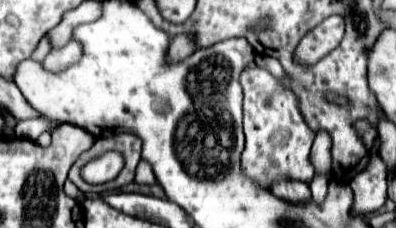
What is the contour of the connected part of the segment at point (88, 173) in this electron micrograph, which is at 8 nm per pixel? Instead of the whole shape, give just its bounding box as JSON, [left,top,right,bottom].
[81,152,123,184]

